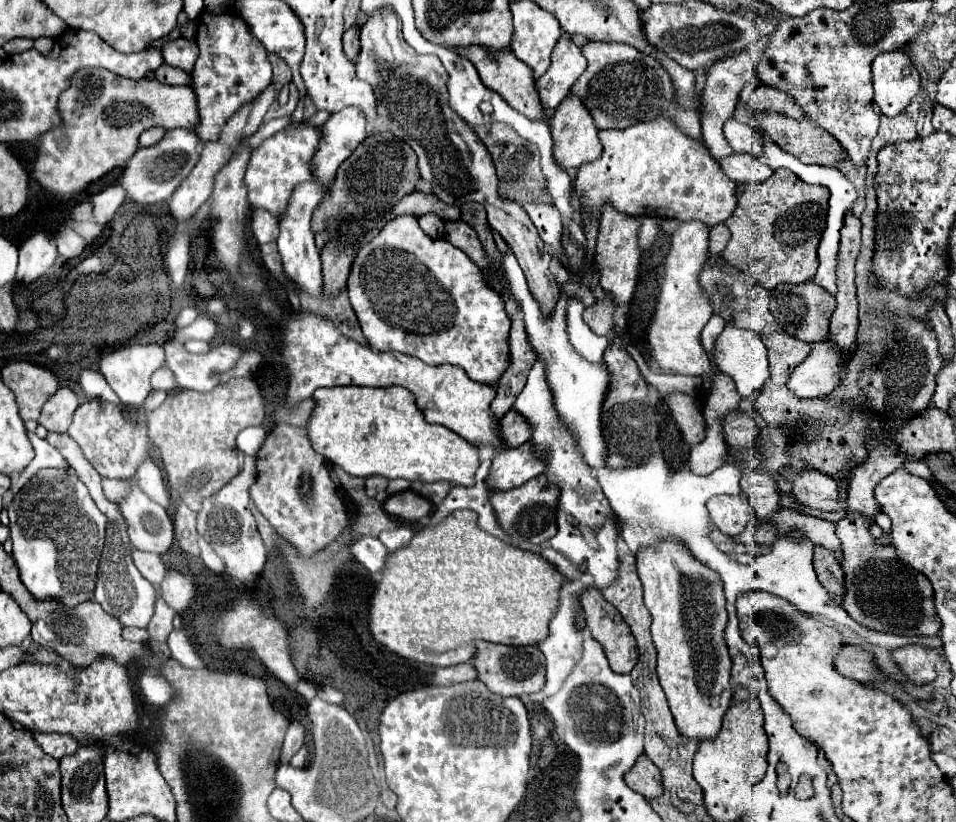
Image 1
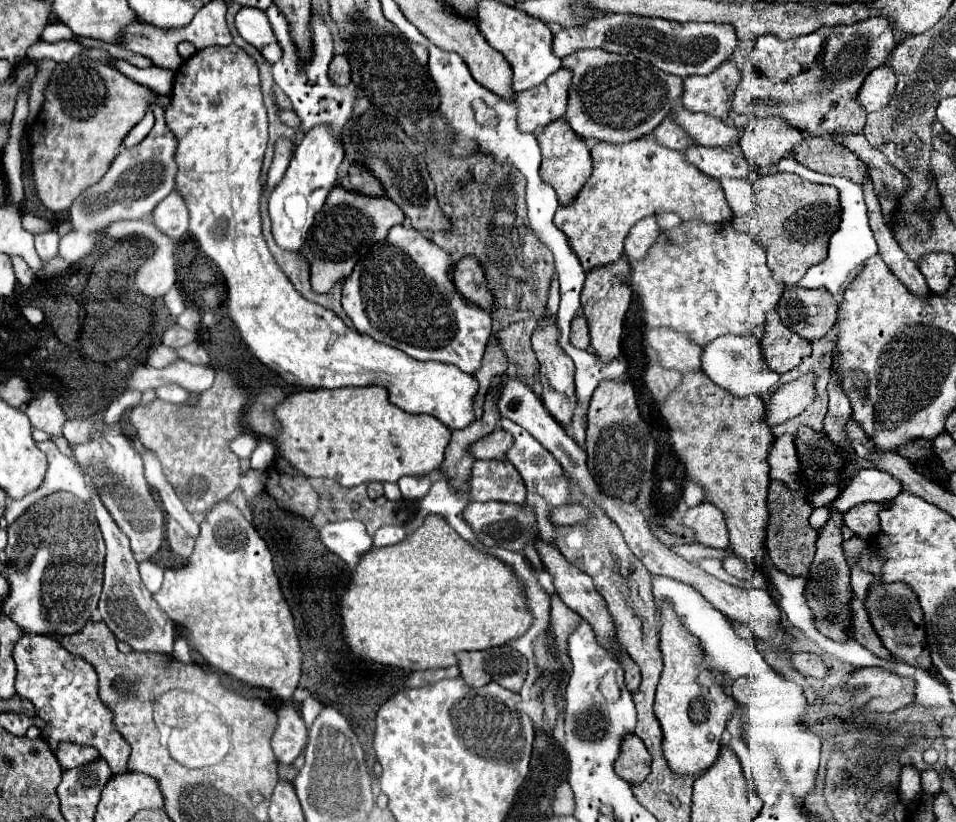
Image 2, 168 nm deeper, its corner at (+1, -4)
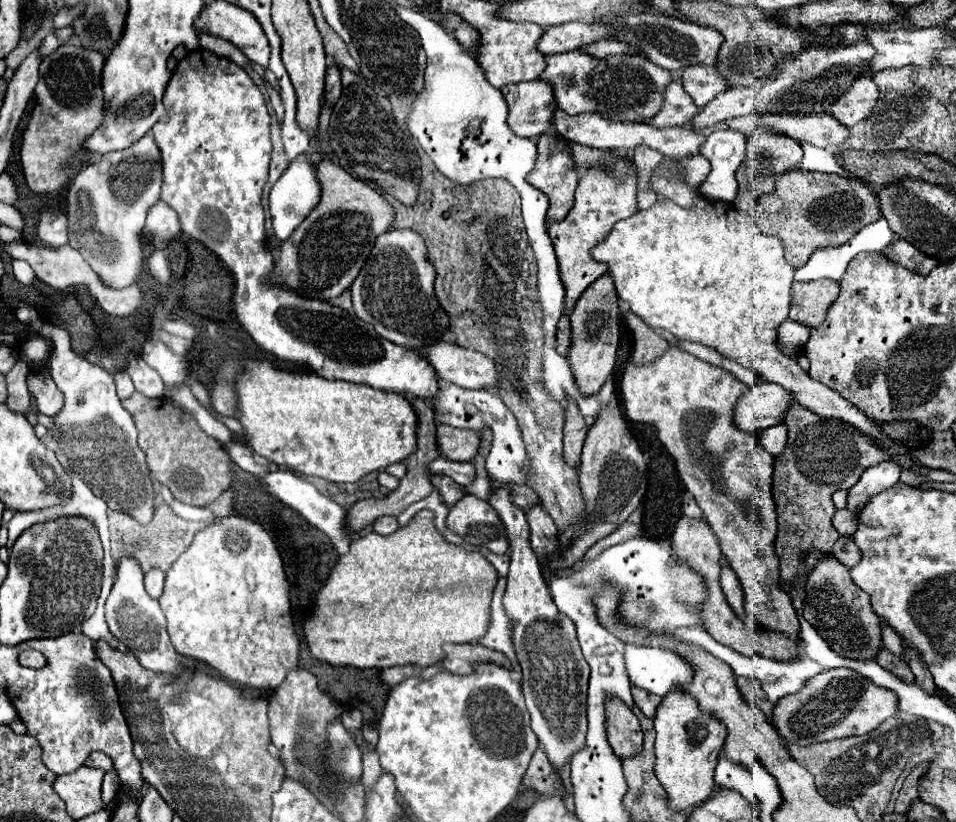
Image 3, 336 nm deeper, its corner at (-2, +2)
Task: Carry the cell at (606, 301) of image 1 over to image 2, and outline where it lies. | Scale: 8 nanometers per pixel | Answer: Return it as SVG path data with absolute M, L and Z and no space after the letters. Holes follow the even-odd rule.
M583 315L573 319L573 323L571 323L571 337L569 339L573 341L573 347L583 349L583 351L589 349L589 327L587 327L587 321L585 321Z

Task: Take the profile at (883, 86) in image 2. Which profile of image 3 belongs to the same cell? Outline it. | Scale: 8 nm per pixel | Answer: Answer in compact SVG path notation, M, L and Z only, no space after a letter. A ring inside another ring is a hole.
M872 75L860 77L852 83L852 87L832 105L832 115L846 127L860 123L872 113L878 99L878 85Z

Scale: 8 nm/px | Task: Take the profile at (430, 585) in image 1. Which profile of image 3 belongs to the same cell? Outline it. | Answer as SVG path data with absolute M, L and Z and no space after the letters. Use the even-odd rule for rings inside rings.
M420 511L420 513L416 513L416 517L406 527L400 527L392 535L384 537L378 533L368 533L368 535L360 537L358 541L352 541L350 551L338 559L328 581L320 589L320 593L316 597L314 613L304 621L304 635L306 635L306 641L308 641L312 655L318 661L326 661L330 665L352 665L358 669L370 669L370 667L388 669L388 667L402 667L402 665L428 667L428 665L440 663L444 659L442 643L474 643L486 635L486 631L490 627L490 601L492 601L492 593L494 593L496 583L498 583L498 573L492 565L488 565L488 559L482 557L482 553L466 551L464 547L456 547L456 545L448 543L446 537L434 525L434 513Z

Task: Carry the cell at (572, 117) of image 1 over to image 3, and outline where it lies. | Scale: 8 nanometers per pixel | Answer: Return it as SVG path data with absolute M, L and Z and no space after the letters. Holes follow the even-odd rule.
M544 133L538 137L538 161L536 161L536 169L528 175L528 183L548 195L550 199L548 221L560 221L566 217L566 213L574 207L574 191L578 183L578 169L566 139L552 133Z

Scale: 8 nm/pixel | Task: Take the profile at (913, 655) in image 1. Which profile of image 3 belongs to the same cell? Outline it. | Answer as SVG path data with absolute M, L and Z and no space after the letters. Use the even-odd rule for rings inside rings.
M830 669L812 677L800 693L782 697L774 709L774 725L788 743L810 745L812 741L866 735L888 717L894 717L896 711L898 701L894 691L874 685L852 669Z

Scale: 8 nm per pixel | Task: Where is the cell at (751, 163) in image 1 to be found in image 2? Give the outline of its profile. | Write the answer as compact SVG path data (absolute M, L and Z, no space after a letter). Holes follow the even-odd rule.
M693 145L693 147L687 147L683 153L691 165L695 165L697 169L701 169L703 173L707 173L715 179L717 177L747 179L753 171L753 167L747 163L747 159L743 155L733 155L719 147Z

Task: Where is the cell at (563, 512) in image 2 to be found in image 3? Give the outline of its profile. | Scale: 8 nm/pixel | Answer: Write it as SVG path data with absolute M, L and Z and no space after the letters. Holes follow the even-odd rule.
M512 485L512 501L516 501L516 505L520 505L524 511L542 505L540 495L536 495L536 491L528 485Z

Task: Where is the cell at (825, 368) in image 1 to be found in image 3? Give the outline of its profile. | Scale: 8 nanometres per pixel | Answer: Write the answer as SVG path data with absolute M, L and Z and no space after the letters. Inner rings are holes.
M762 381L740 397L734 409L734 421L740 429L760 433L768 427L784 423L784 413L792 407L794 395L782 385Z

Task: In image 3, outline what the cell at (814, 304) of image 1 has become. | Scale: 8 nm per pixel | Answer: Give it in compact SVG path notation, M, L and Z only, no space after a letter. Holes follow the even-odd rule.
M820 279L810 283L792 283L792 301L790 301L790 319L806 327L818 327L826 319L830 305L838 297L838 283Z

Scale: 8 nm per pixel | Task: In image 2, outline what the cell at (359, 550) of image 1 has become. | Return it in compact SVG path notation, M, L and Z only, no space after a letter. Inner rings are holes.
M357 519L323 523L317 529L317 535L331 553L341 557L351 567L355 567L361 555L373 547L373 539L367 535L365 525Z

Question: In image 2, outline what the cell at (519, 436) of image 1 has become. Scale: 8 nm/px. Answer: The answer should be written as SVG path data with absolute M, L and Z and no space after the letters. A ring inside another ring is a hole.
M495 429L493 433L485 435L477 443L469 447L469 453L473 459L501 459L505 451L513 445L513 437L501 429Z

